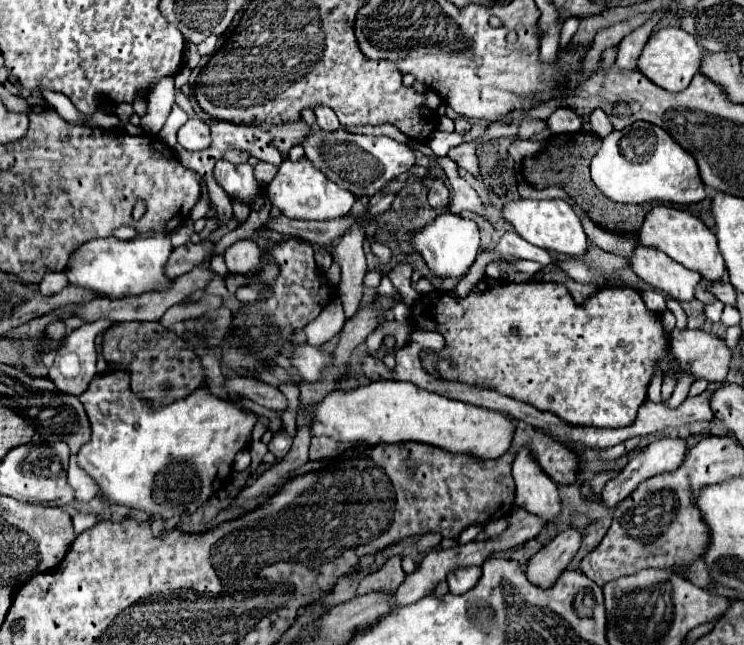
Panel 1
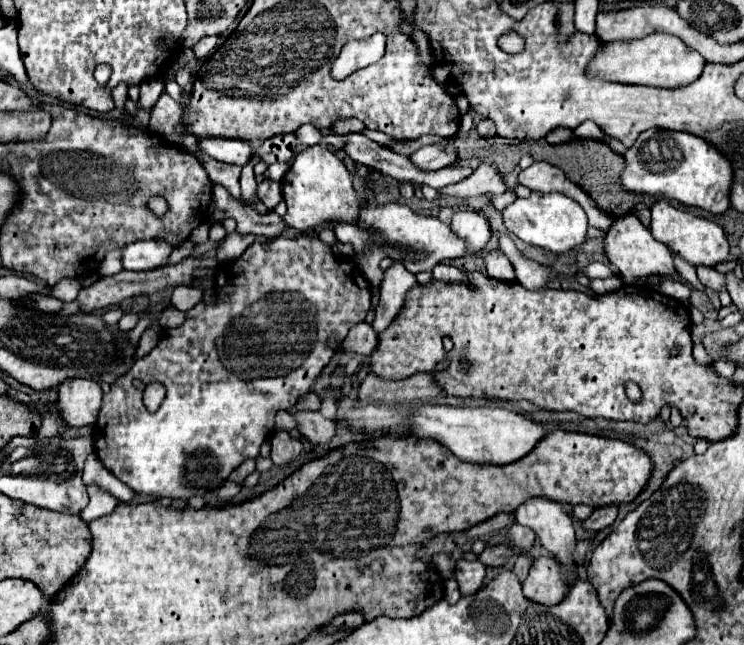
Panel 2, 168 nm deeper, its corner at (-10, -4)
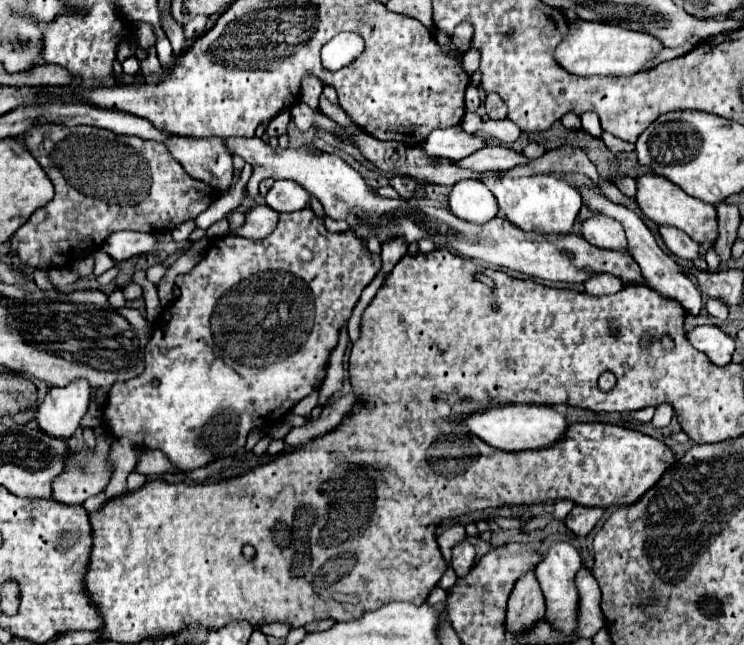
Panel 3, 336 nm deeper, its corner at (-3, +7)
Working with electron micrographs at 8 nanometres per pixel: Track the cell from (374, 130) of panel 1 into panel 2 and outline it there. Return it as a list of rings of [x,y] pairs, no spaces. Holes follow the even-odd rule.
[[[338,119],[332,123],[332,131],[338,135],[346,135],[346,133],[360,133],[362,131],[362,121],[358,119]]]

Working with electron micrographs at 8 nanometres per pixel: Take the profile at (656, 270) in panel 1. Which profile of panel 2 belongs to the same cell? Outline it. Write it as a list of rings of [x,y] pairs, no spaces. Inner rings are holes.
[[[626,215],[626,219],[616,219],[616,223],[610,227],[610,231],[604,237],[604,255],[616,269],[620,271],[620,277],[624,283],[634,283],[636,277],[648,277],[648,275],[662,275],[662,277],[676,277],[676,269],[672,263],[672,253],[670,249],[654,241],[652,233],[648,227],[640,223],[636,215]]]

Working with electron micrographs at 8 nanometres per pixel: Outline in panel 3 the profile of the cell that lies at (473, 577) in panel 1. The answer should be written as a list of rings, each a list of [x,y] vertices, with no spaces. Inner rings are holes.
[[[459,542],[453,546],[453,560],[451,560],[451,566],[455,570],[455,574],[459,578],[467,576],[469,570],[473,568],[475,564],[475,548],[471,546],[471,542]]]

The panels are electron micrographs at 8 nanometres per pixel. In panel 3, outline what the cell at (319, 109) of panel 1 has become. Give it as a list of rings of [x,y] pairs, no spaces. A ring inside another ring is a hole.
[[[495,146],[495,148],[481,148],[475,154],[461,158],[461,160],[449,160],[453,166],[459,168],[469,168],[475,172],[485,172],[485,170],[507,170],[513,168],[517,164],[523,164],[525,158],[519,152],[513,152],[509,148],[503,146]]]

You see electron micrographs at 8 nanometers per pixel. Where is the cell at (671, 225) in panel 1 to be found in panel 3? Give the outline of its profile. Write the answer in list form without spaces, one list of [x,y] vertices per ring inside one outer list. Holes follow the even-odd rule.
[[[657,174],[641,176],[637,180],[635,200],[637,200],[639,208],[643,210],[643,214],[649,220],[653,220],[653,222],[657,222],[661,226],[673,226],[673,228],[685,232],[697,244],[705,244],[705,242],[715,242],[717,240],[717,214],[715,214],[715,206],[711,206],[707,202],[701,202],[697,198],[691,198],[679,186],[671,184],[667,178],[661,178]]]

